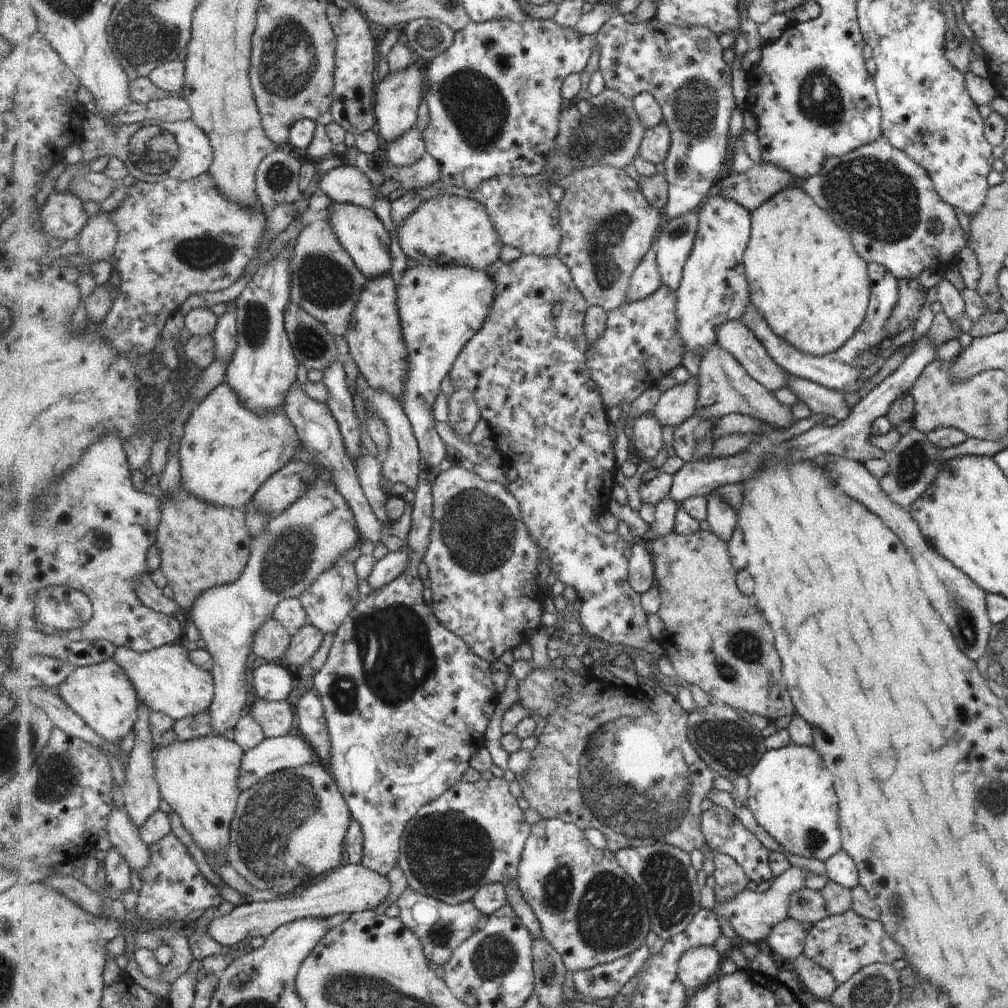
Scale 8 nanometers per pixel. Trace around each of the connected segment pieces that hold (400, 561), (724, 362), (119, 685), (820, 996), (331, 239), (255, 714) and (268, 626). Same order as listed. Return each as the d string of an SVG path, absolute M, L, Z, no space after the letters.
M406 543L401 550L387 553L383 558L379 559L372 570L371 576L367 579L371 592L385 588L385 585L399 578L399 575L408 569L408 560L411 552L412 550L408 548Z
M720 343L712 346L701 358L697 380L700 382L699 398L695 415L721 417L725 414L748 414L752 418L764 421L773 427L791 428L797 421L791 413L791 407L784 405L775 395L755 380L745 367Z
M113 659L77 667L56 691L93 731L110 743L121 742L136 726L141 702L125 669Z
M805 953L794 959L793 964L792 972L797 976L802 988L819 1001L829 1000L837 985L833 977L818 964L809 960Z
M327 219L315 221L303 229L296 239L290 264L291 302L320 320L334 337L345 337L352 327L356 304L366 287L367 276L341 244Z
M257 699L247 708L248 713L262 726L268 737L282 737L293 728L295 709L286 701Z
M275 618L268 620L256 634L253 655L264 658L269 663L282 663L290 647L292 635L281 621Z

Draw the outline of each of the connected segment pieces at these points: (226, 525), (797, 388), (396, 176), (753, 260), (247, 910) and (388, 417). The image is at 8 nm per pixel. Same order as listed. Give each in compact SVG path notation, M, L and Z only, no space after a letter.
M183 482L180 483L177 491L172 491L167 495L161 493L157 485L157 494L162 500L162 517L156 534L156 544L162 554L161 571L173 589L173 599L179 603L185 615L189 617L190 610L204 592L219 585L235 582L248 566L253 536L246 521L247 512L201 500L200 497L193 496L189 490L185 489Z
M791 373L788 378L788 388L808 406L810 412L833 416L838 421L845 420L851 414L851 409L845 406L843 393L833 392Z
M429 153L423 159L408 167L397 168L387 160L379 169L384 180L391 178L391 180L399 182L399 188L402 187L410 191L435 184L441 178L441 171L443 171L441 162Z
M795 186L792 188L785 187L773 198L759 205L759 208L752 212L752 239L744 252L744 263L750 286L751 300L757 310L761 311L769 326L777 333L777 336L784 338L788 343L809 353L811 356L820 357L843 347L845 342L851 338L855 329L861 324L863 317L867 314L868 300L871 298L871 282L868 280L867 264L849 242L848 232L838 226L832 220L832 217L825 214L824 209L819 210L815 204L815 201L809 196L808 192L805 192L805 189Z
M349 862L327 874L320 884L307 886L300 895L279 896L271 901L253 902L235 907L227 915L216 915L207 926L206 932L223 946L235 946L247 943L249 939L257 938L257 936L266 939L277 929L299 919L327 918L337 912L352 914L373 910L381 902L385 902L389 896L391 896L391 880L386 875L377 874L365 868L365 865Z
M367 386L363 391L363 396L372 402L372 407L383 417L390 430L391 446L382 458L382 471L385 476L385 484L402 482L409 488L409 494L412 495L420 481L421 453L411 421L401 402L385 391L378 391L375 388Z

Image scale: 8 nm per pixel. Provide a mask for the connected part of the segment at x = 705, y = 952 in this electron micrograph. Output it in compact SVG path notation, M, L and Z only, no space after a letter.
M704 946L684 952L680 958L680 981L686 988L700 989L720 973L723 956L714 947Z

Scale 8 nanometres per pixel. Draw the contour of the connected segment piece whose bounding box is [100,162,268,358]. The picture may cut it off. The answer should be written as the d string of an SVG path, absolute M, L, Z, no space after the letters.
M123 162L123 164L126 166L126 169L128 173L136 179L136 182L134 182L133 186L128 188L127 191L127 198L121 203L121 205L113 210L113 212L110 212L110 217L113 219L113 222L117 225L119 236L118 241L114 250L114 256L113 260L111 260L111 264L113 264L115 270L119 272L121 283L119 285L118 290L118 297L116 298L115 304L113 305L112 311L105 317L105 320L100 324L100 331L104 334L104 337L106 339L110 340L110 343L113 344L113 346L121 353L129 355L131 358L139 356L139 355L147 355L151 352L156 352L158 350L158 347L160 347L160 336L161 332L163 332L163 328L165 328L165 324L167 324L167 318L169 316L173 315L175 312L181 311L181 305L187 298L191 298L191 296L195 296L195 294L203 294L203 292L217 292L217 290L225 290L225 288L229 288L229 286L233 286L241 276L245 274L245 270L247 270L247 266L259 256L259 246L261 246L261 242L267 238L267 218L266 215L268 211L263 207L261 209L256 209L253 207L250 207L249 205L244 205L243 203L231 200L227 195L222 193L220 191L220 188L218 187L217 181L215 180L215 177L207 171L204 175L198 176L196 179L191 179L188 181L178 181L177 179L171 179L169 178L167 174L167 170L164 173L161 174L145 174L141 171L137 170L134 166L129 166Z

